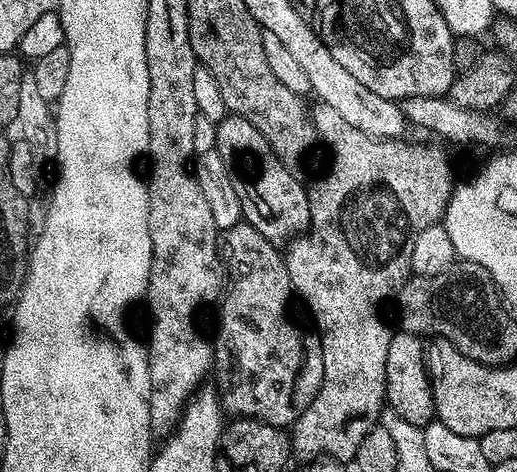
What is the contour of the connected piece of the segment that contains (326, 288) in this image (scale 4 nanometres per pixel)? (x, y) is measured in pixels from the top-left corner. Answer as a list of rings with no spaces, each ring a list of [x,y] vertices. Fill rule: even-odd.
[[[316,102],[310,108],[309,118],[315,122],[315,134],[324,143],[325,146],[331,147],[331,168],[328,169],[327,175],[323,175],[315,184],[310,184],[309,194],[311,196],[311,225],[309,230],[300,235],[297,239],[290,240],[289,246],[285,251],[287,261],[287,272],[291,278],[291,285],[296,296],[303,298],[303,303],[309,310],[315,314],[315,323],[319,326],[317,330],[320,347],[323,348],[323,375],[329,375],[331,385],[351,385],[355,389],[353,393],[353,407],[351,415],[355,413],[377,413],[382,416],[385,410],[386,400],[386,377],[385,365],[388,356],[388,348],[392,337],[392,328],[387,328],[387,323],[383,320],[383,302],[386,299],[394,300],[399,294],[403,284],[411,278],[411,258],[413,257],[413,241],[421,229],[429,229],[429,225],[440,222],[443,214],[447,211],[447,203],[451,199],[457,186],[455,179],[455,167],[451,164],[451,159],[447,156],[448,148],[430,147],[427,143],[403,143],[402,138],[397,139],[375,139],[371,135],[361,133],[361,129],[353,129],[333,105],[325,105]]]

